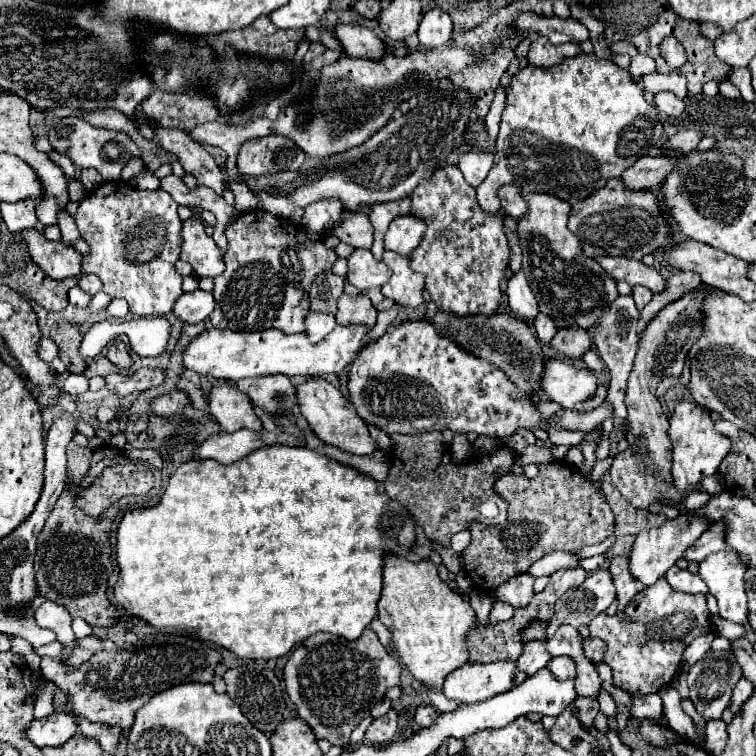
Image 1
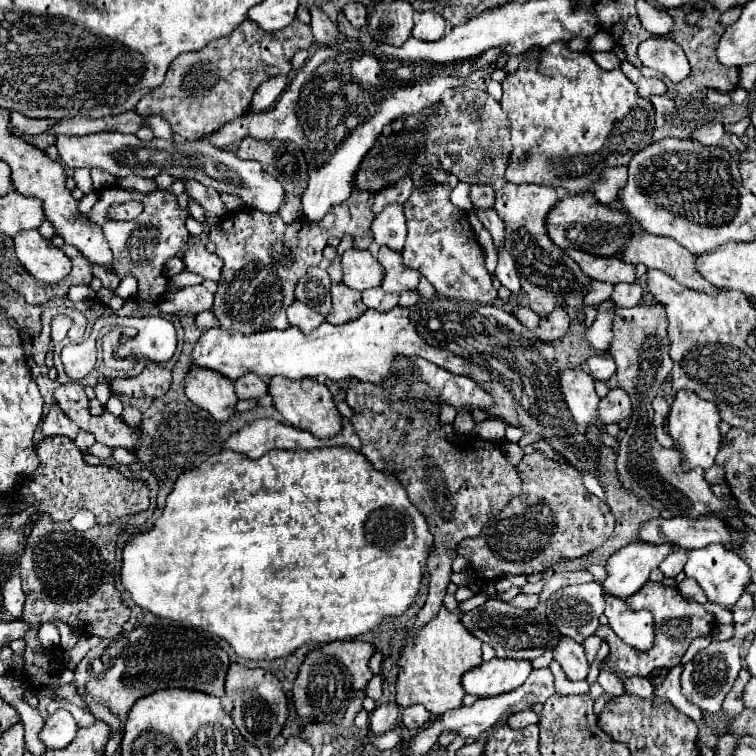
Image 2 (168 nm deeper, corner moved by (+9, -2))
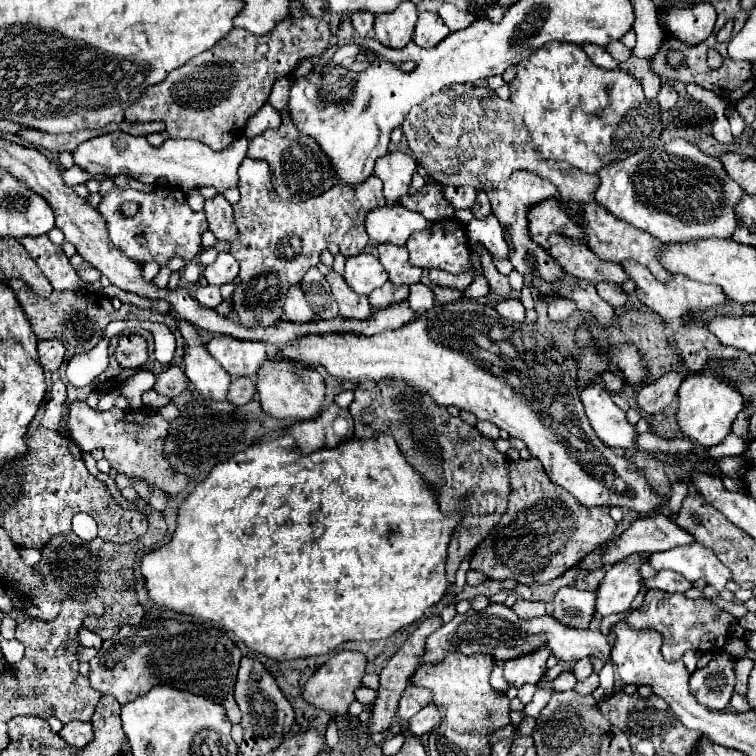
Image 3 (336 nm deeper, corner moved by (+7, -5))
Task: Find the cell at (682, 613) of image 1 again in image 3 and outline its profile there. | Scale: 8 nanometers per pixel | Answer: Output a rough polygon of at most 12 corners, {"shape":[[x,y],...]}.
{"shape":[[649,590],[637,628],[663,636],[661,654],[715,652],[735,616],[709,600]]}

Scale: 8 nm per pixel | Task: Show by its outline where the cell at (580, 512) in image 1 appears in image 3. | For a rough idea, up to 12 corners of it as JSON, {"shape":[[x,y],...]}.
{"shape":[[537,458],[473,554],[491,580],[559,578],[615,532]]}

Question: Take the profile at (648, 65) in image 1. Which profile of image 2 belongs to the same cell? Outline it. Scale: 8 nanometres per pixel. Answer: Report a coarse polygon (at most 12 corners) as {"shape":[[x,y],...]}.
{"shape":[[613,51],[593,53],[603,69],[619,69],[621,59]]}

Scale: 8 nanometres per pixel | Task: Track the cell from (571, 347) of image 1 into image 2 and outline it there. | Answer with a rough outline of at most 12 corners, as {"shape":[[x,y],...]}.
{"shape":[[565,309],[545,315],[535,331],[543,343],[553,343],[569,331]]}

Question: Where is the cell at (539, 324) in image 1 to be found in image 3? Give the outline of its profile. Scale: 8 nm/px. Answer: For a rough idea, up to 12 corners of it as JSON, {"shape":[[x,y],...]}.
{"shape":[[505,298],[495,306],[501,316],[525,322],[519,298]]}

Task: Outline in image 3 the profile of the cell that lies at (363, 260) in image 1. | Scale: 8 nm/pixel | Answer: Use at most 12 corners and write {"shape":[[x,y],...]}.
{"shape":[[373,254],[347,258],[343,278],[369,296],[387,282]]}

